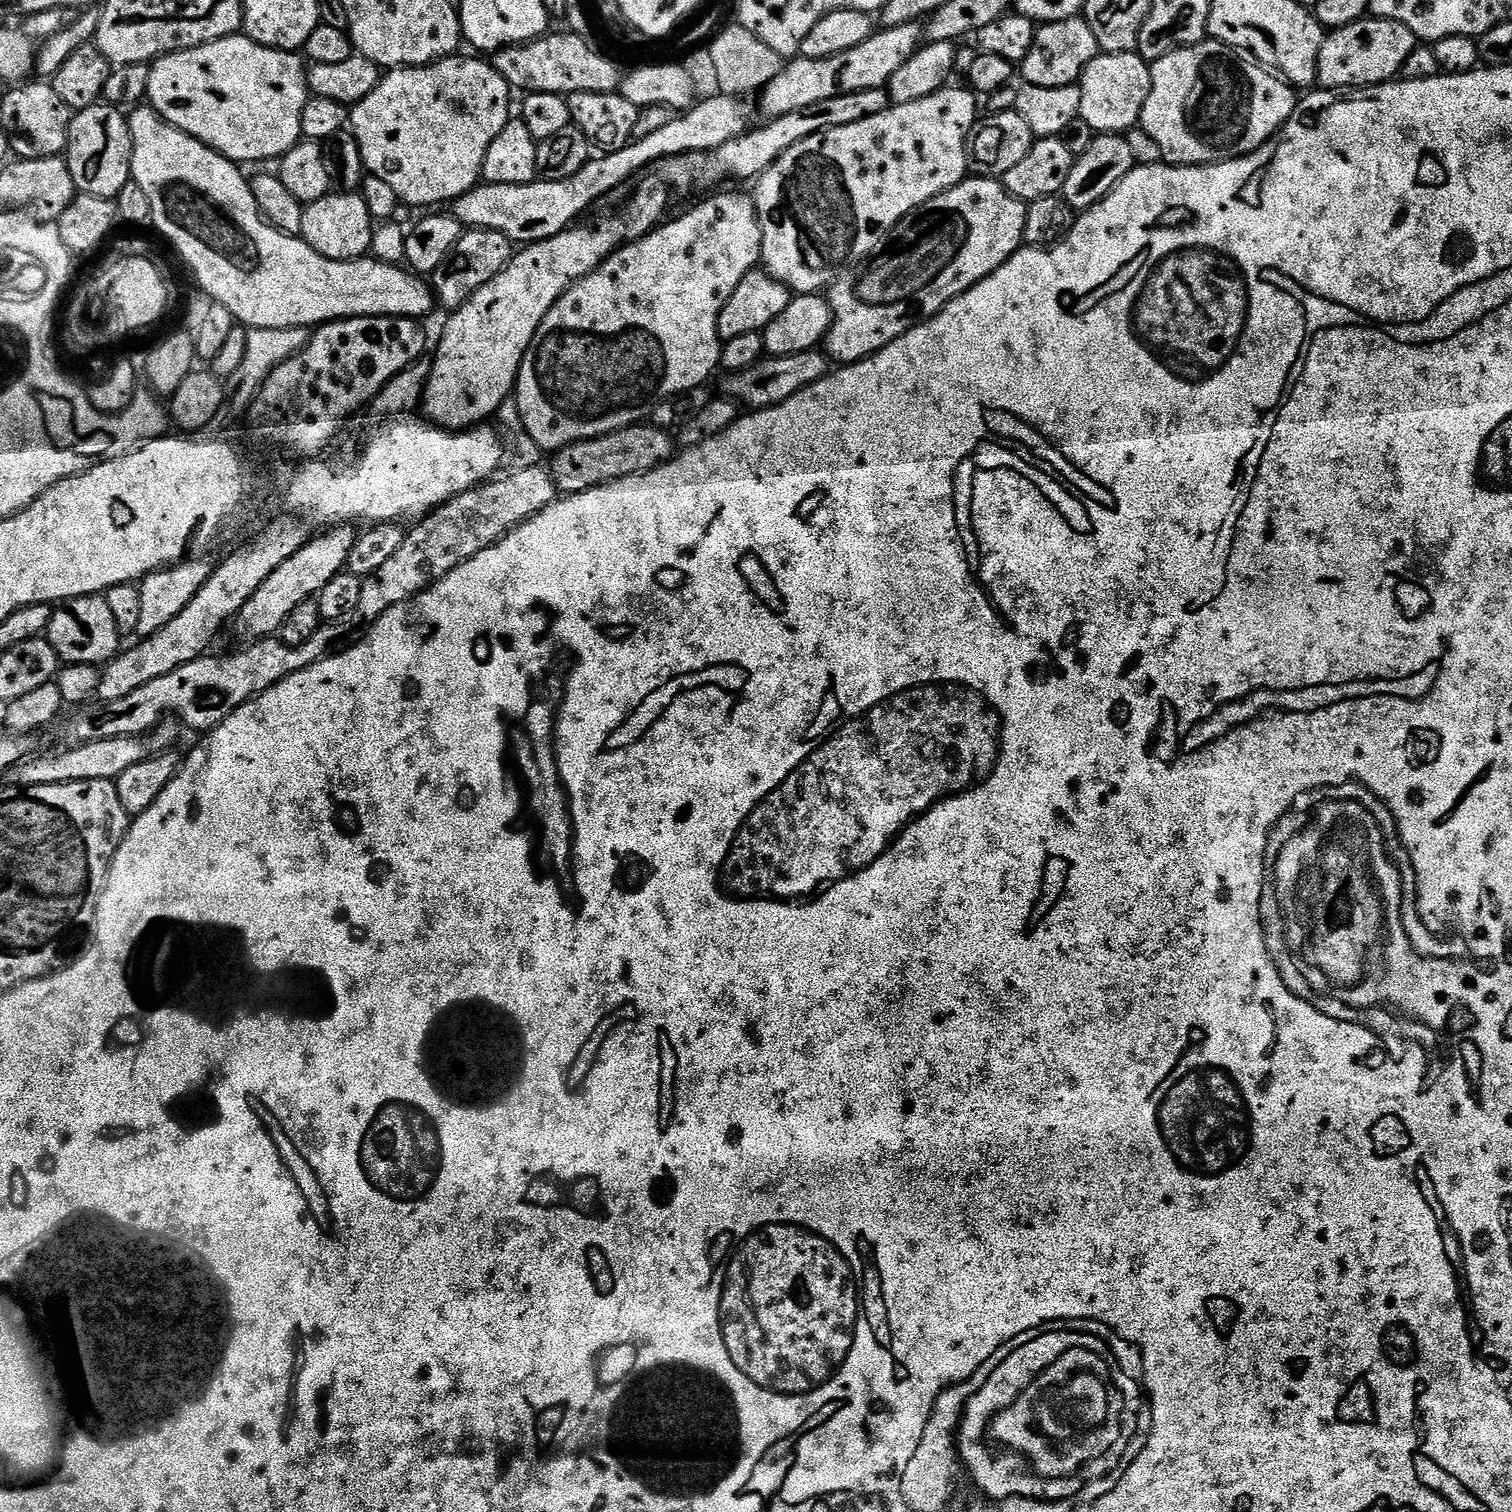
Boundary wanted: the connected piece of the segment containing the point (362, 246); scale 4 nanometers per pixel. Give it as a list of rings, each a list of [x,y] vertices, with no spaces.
[[[336,192],[318,198],[318,202],[307,205],[302,214],[300,236],[318,254],[331,260],[359,260],[369,255],[372,246],[374,221],[370,210],[366,210],[363,195],[355,192]]]

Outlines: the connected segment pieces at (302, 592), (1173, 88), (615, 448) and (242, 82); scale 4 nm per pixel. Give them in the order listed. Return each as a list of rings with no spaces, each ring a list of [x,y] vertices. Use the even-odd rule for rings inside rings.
[[[338,524],[321,531],[324,532],[321,536],[309,538],[298,554],[286,558],[286,562],[282,562],[282,566],[278,566],[278,570],[274,570],[274,574],[270,574],[270,578],[266,578],[258,590],[254,590],[254,598],[250,598],[250,602],[242,606],[239,616],[235,617],[237,630],[245,632],[248,638],[275,637],[294,606],[319,597],[326,582],[347,569],[350,550],[354,550],[358,535],[357,529],[354,529],[346,524]]]
[[[1211,38],[1204,39],[1200,44],[1191,44],[1185,48],[1174,50],[1162,58],[1151,61],[1150,67],[1152,69],[1152,85],[1150,86],[1150,94],[1140,111],[1139,127],[1144,128],[1146,134],[1150,134],[1150,138],[1154,138],[1154,142],[1158,142],[1158,150],[1161,157],[1167,163],[1177,166],[1187,166],[1189,164],[1223,164],[1225,160],[1236,160],[1240,156],[1245,156],[1254,150],[1258,150],[1265,142],[1273,139],[1276,133],[1284,127],[1285,122],[1290,118],[1290,114],[1294,114],[1298,103],[1298,95],[1296,96],[1297,89],[1289,84],[1287,80],[1273,74],[1267,67],[1261,66],[1257,61],[1237,54],[1227,44],[1222,44],[1220,41]]]
[[[641,422],[632,425],[631,428],[602,434],[598,438],[567,444],[551,457],[550,471],[552,480],[556,483],[557,493],[573,496],[627,476],[646,474],[665,464],[667,460],[672,459],[673,455],[673,437],[665,429],[657,428],[651,422]]]
[[[237,34],[151,61],[146,100],[167,124],[190,134],[226,159],[244,165],[255,160],[275,161],[300,143],[302,110],[309,95],[306,64],[296,52],[267,48]]]

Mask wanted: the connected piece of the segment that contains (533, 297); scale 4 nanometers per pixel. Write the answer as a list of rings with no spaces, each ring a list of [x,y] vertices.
[[[659,183],[656,184],[642,185],[641,188],[629,198],[628,205],[626,205],[617,216],[604,216],[601,220],[594,221],[593,224],[582,225],[583,223],[581,223],[579,226],[569,228],[566,232],[560,232],[556,236],[540,240],[536,244],[521,247],[499,274],[494,278],[490,278],[490,282],[486,282],[486,286],[479,288],[479,290],[477,290],[464,305],[455,309],[455,311],[449,315],[452,317],[449,318],[448,325],[445,326],[444,333],[440,336],[440,345],[436,348],[436,352],[440,357],[435,357],[435,359],[432,360],[432,369],[430,370],[428,382],[424,388],[422,401],[422,411],[424,410],[425,414],[429,416],[425,417],[427,417],[435,427],[445,430],[467,430],[473,426],[483,425],[485,421],[487,421],[484,420],[487,416],[492,418],[497,415],[503,400],[506,399],[506,397],[513,395],[516,387],[516,375],[520,372],[520,363],[526,354],[526,350],[530,346],[530,342],[534,338],[534,334],[538,330],[538,326],[542,326],[542,318],[546,318],[546,314],[550,314],[550,310],[556,305],[558,298],[562,298],[564,291],[572,287],[572,285],[577,284],[583,276],[590,275],[590,273],[593,272],[606,257],[624,247],[625,244],[633,240],[640,240],[646,234],[650,234],[660,227],[662,221],[665,219],[664,211],[668,208],[668,195],[670,195],[670,192],[667,187],[661,186]]]

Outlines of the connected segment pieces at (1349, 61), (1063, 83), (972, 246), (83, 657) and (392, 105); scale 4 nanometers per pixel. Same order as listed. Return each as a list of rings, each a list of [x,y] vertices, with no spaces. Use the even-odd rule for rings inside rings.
[[[1379,18],[1355,20],[1325,35],[1318,54],[1316,84],[1324,90],[1359,90],[1373,84],[1387,84],[1399,77],[1402,62],[1406,62],[1410,50],[1416,47],[1416,35],[1402,26],[1402,22]]]
[[[1080,16],[1066,22],[1050,22],[1037,27],[1034,44],[1030,52],[1018,65],[1018,76],[1024,84],[1036,87],[1070,87],[1075,85],[1086,66],[1095,56],[1101,55],[1098,38],[1090,31],[1090,26]]]
[[[965,178],[899,220],[887,247],[837,276],[835,284],[827,289],[832,325],[824,335],[822,348],[829,361],[843,366],[857,364],[859,360],[873,356],[899,336],[906,335],[915,324],[923,324],[925,320],[937,316],[955,296],[961,296],[982,282],[982,278],[994,274],[994,270],[1019,252],[1024,244],[1027,209],[1028,204],[1009,194],[999,179]]]
[[[103,595],[79,596],[73,600],[65,600],[53,611],[46,639],[54,646],[56,655],[64,664],[94,664],[104,666],[115,659],[121,651],[122,637],[118,626],[114,626],[114,614],[110,611],[110,602],[106,602]]]
[[[457,54],[419,68],[391,69],[380,85],[351,109],[350,131],[360,147],[364,167],[394,190],[397,201],[447,205],[481,183],[486,150],[510,119],[510,89],[487,59],[476,59],[480,60]]]

